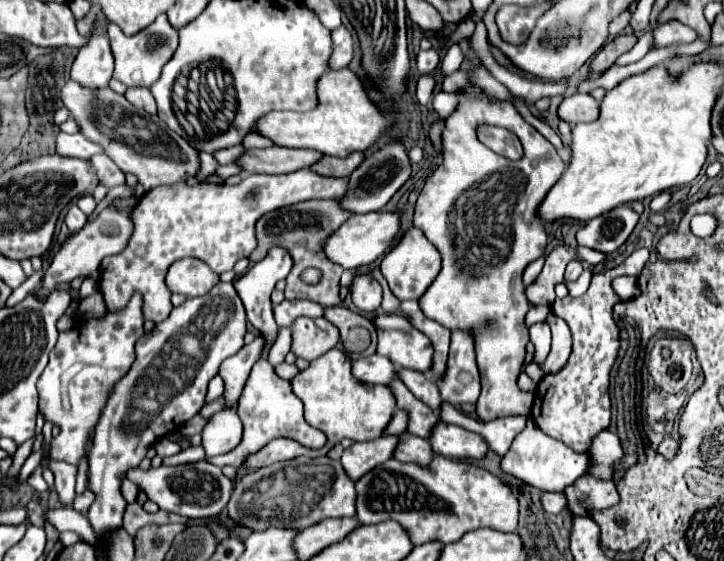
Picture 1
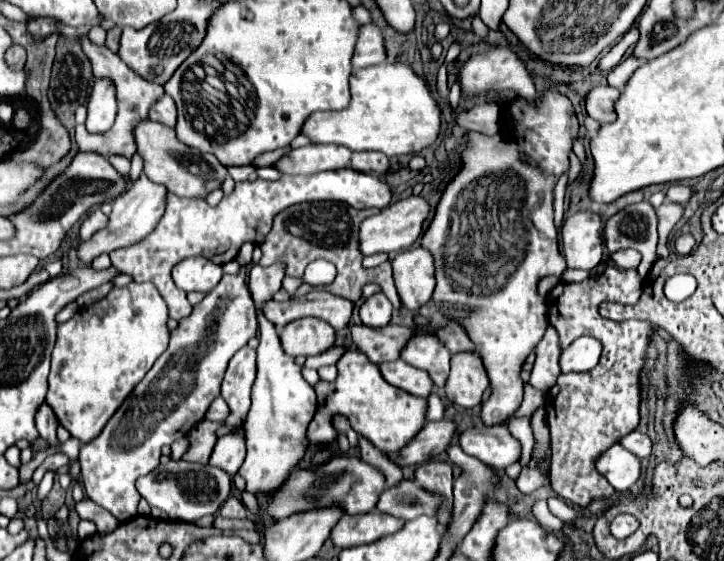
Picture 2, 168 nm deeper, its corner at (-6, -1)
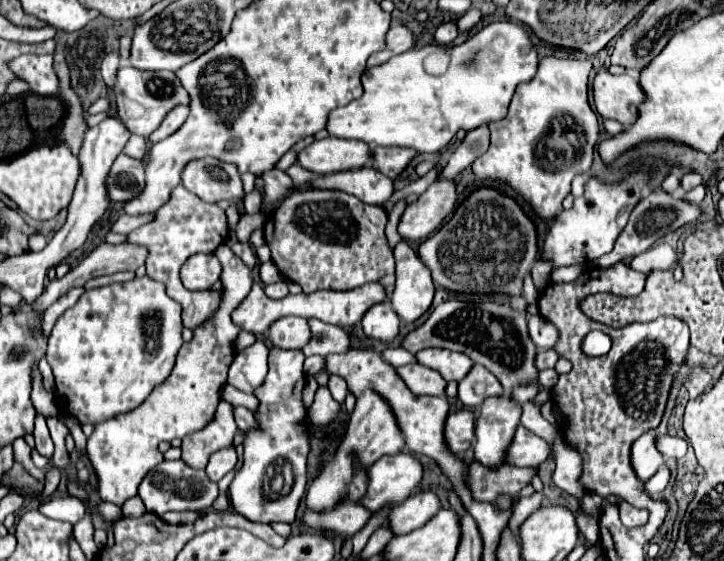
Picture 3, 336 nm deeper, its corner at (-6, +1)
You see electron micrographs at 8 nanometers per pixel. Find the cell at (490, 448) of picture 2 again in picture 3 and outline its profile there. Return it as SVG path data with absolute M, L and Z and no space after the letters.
M519 424L513 444L507 452L507 464L511 466L539 466L551 456L551 444Z

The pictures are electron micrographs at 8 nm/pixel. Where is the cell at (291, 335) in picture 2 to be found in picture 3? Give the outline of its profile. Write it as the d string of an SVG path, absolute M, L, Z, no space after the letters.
M285 316L271 324L267 338L277 348L303 348L311 340L311 330L305 318Z

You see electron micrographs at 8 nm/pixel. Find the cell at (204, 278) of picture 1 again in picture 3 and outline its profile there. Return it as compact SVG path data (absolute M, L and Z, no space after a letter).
M193 254L181 268L181 282L189 290L207 290L221 276L221 264L215 254Z

